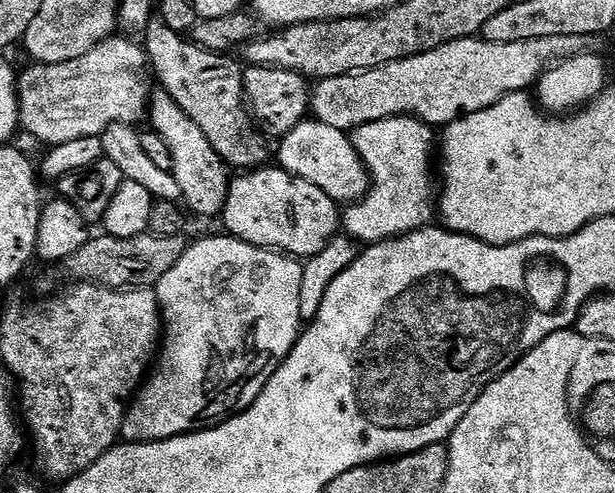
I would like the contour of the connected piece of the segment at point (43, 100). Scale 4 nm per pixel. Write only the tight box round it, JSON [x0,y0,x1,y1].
[16,35,150,147]

